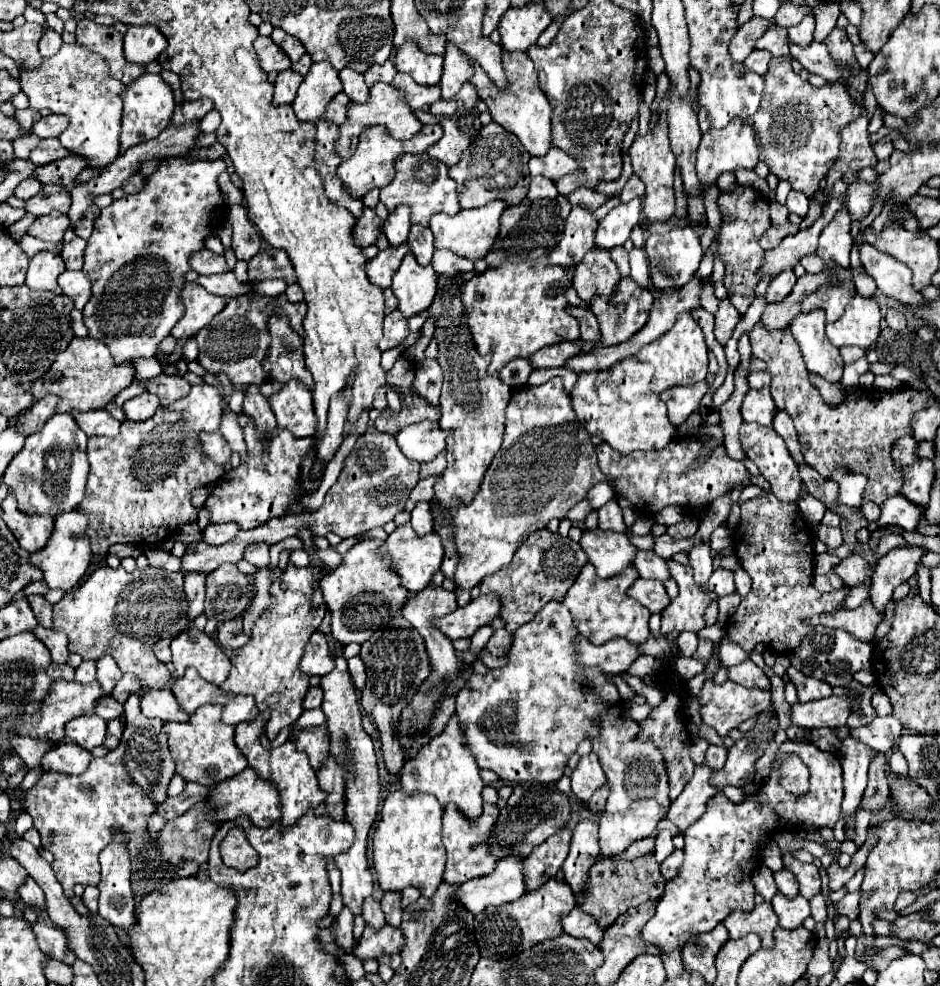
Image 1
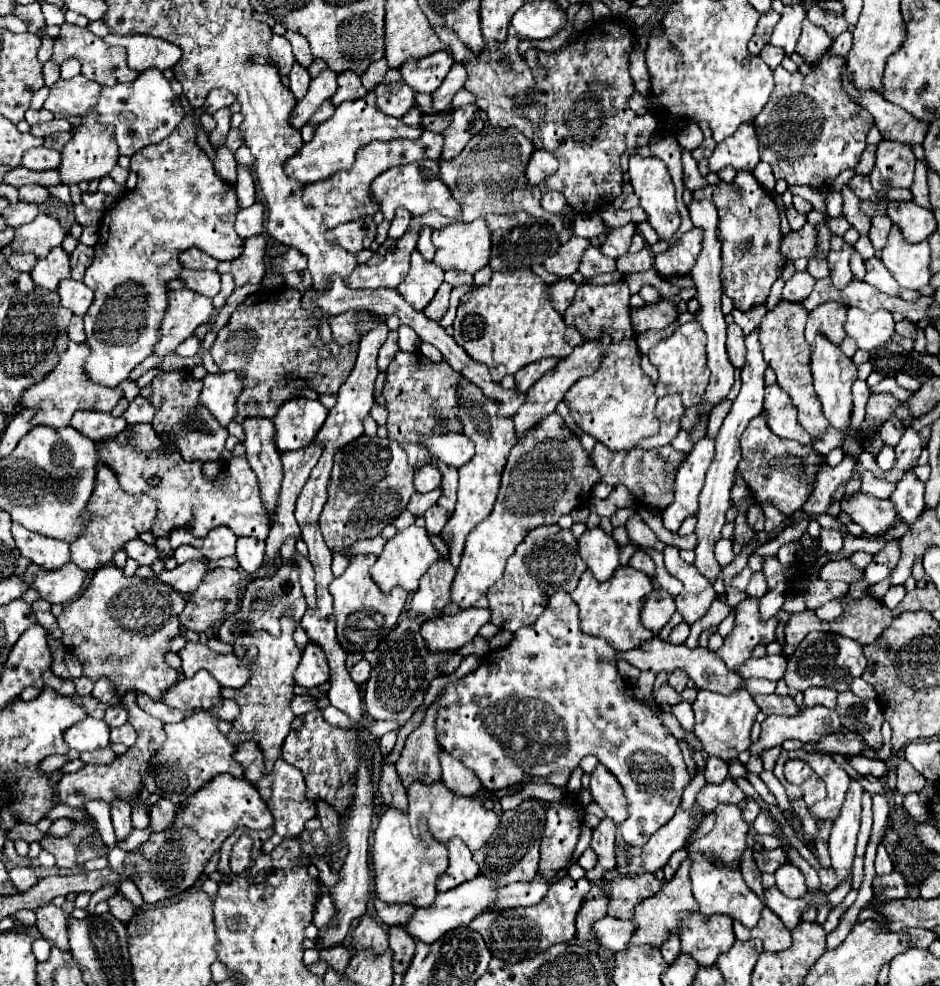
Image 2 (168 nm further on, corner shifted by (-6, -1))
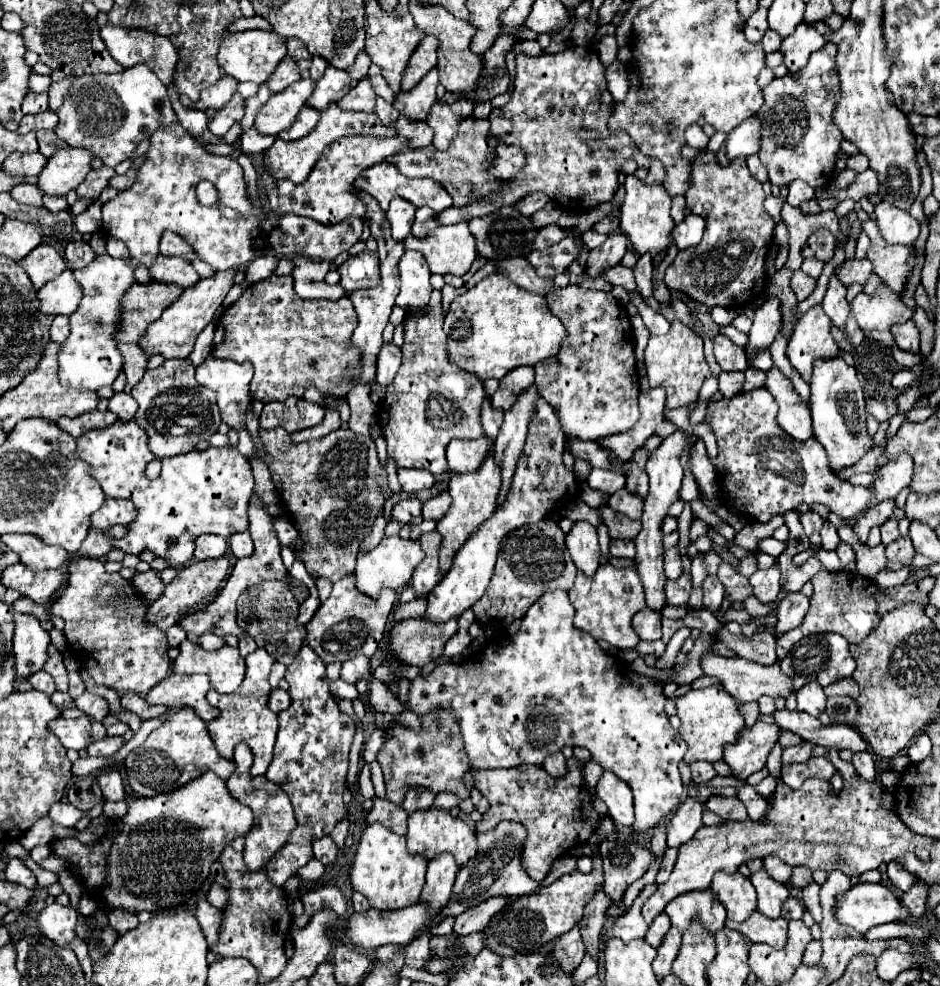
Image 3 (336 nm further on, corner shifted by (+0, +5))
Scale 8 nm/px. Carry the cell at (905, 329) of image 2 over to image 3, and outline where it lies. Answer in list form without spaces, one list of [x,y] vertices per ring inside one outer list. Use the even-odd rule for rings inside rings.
[[[904,322],[904,324],[896,324],[890,328],[894,342],[898,344],[898,348],[912,352],[912,354],[920,354],[920,346],[918,346],[918,330],[914,326],[914,322]]]

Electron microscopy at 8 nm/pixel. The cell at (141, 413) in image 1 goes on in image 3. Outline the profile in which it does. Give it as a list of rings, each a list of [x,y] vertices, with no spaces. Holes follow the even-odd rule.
[[[118,392],[118,394],[114,394],[114,396],[110,398],[108,410],[114,412],[122,422],[130,422],[130,420],[134,418],[138,406],[136,406],[136,400],[134,400],[130,394]]]

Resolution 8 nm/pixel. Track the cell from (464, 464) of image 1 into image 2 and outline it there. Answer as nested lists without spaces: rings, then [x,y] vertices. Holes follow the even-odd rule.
[[[466,376],[460,378],[456,396],[458,396],[458,420],[462,422],[462,428],[464,428],[462,432],[476,444],[476,454],[468,464],[458,468],[460,482],[458,482],[456,510],[454,510],[454,516],[450,516],[450,520],[446,522],[446,526],[442,530],[442,536],[450,548],[450,562],[454,568],[458,568],[458,564],[460,564],[460,556],[462,556],[464,540],[466,540],[468,532],[482,518],[486,518],[490,514],[490,508],[494,506],[494,500],[498,494],[498,480],[500,480],[502,468],[506,464],[506,456],[508,456],[510,448],[516,444],[514,422],[512,422],[512,418],[498,416],[498,410],[500,410],[498,400],[486,396],[482,392],[482,388],[478,388]]]

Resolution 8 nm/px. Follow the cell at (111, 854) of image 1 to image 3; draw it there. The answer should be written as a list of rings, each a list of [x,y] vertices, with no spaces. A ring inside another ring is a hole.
[[[110,768],[108,772],[98,774],[96,782],[102,788],[102,794],[106,800],[124,800],[124,784],[122,784],[122,776],[116,768]]]

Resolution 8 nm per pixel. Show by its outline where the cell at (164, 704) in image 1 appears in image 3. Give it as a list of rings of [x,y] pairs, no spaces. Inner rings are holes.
[[[124,694],[122,696],[122,706],[126,708],[126,710],[130,710],[130,712],[134,712],[134,714],[144,714],[148,708],[150,708],[150,704],[142,698],[142,696],[138,696],[138,694]]]

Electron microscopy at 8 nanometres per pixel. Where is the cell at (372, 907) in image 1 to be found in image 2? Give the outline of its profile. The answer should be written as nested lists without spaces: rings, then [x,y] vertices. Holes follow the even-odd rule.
[[[364,914],[360,918],[360,924],[352,932],[352,948],[362,950],[362,948],[372,948],[378,954],[388,950],[388,934],[386,928],[372,916]]]

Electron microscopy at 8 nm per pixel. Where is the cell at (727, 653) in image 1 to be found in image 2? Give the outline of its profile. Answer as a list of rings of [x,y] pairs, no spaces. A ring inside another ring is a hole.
[[[766,654],[764,658],[752,658],[746,660],[738,670],[742,678],[766,678],[766,680],[780,680],[786,672],[786,660],[782,654],[770,656]]]

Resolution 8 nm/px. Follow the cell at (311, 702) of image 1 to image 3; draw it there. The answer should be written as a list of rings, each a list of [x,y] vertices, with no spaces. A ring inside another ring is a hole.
[[[274,688],[268,696],[268,708],[272,712],[282,712],[290,706],[290,696],[286,690],[280,690],[280,688]]]

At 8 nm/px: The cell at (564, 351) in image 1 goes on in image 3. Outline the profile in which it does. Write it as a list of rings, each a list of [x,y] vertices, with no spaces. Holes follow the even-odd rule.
[[[520,366],[520,370],[512,370],[512,374],[506,374],[500,380],[496,394],[492,394],[490,398],[492,408],[500,408],[504,412],[510,410],[512,404],[518,400],[518,396],[530,386],[534,386],[532,378],[534,378],[534,368],[530,366]]]

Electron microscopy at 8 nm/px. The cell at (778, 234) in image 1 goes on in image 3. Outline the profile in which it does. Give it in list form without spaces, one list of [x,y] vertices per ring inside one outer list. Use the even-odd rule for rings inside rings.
[[[818,230],[804,244],[802,256],[804,258],[816,258],[816,260],[828,262],[834,256],[836,246],[838,246],[838,242],[836,242],[836,238],[832,236],[830,230]]]

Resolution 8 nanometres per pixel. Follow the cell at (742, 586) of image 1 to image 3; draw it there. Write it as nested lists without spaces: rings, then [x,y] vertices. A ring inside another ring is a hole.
[[[778,564],[772,565],[768,570],[758,570],[750,576],[750,584],[754,588],[754,596],[762,604],[772,604],[780,592],[780,570]]]

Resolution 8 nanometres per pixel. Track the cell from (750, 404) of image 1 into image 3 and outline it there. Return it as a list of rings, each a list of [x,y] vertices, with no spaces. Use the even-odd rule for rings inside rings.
[[[772,366],[768,370],[766,388],[776,398],[780,412],[778,412],[778,424],[784,432],[788,432],[796,440],[808,440],[812,438],[812,426],[808,418],[808,404],[800,398],[800,394],[794,390],[792,382],[776,368]]]

